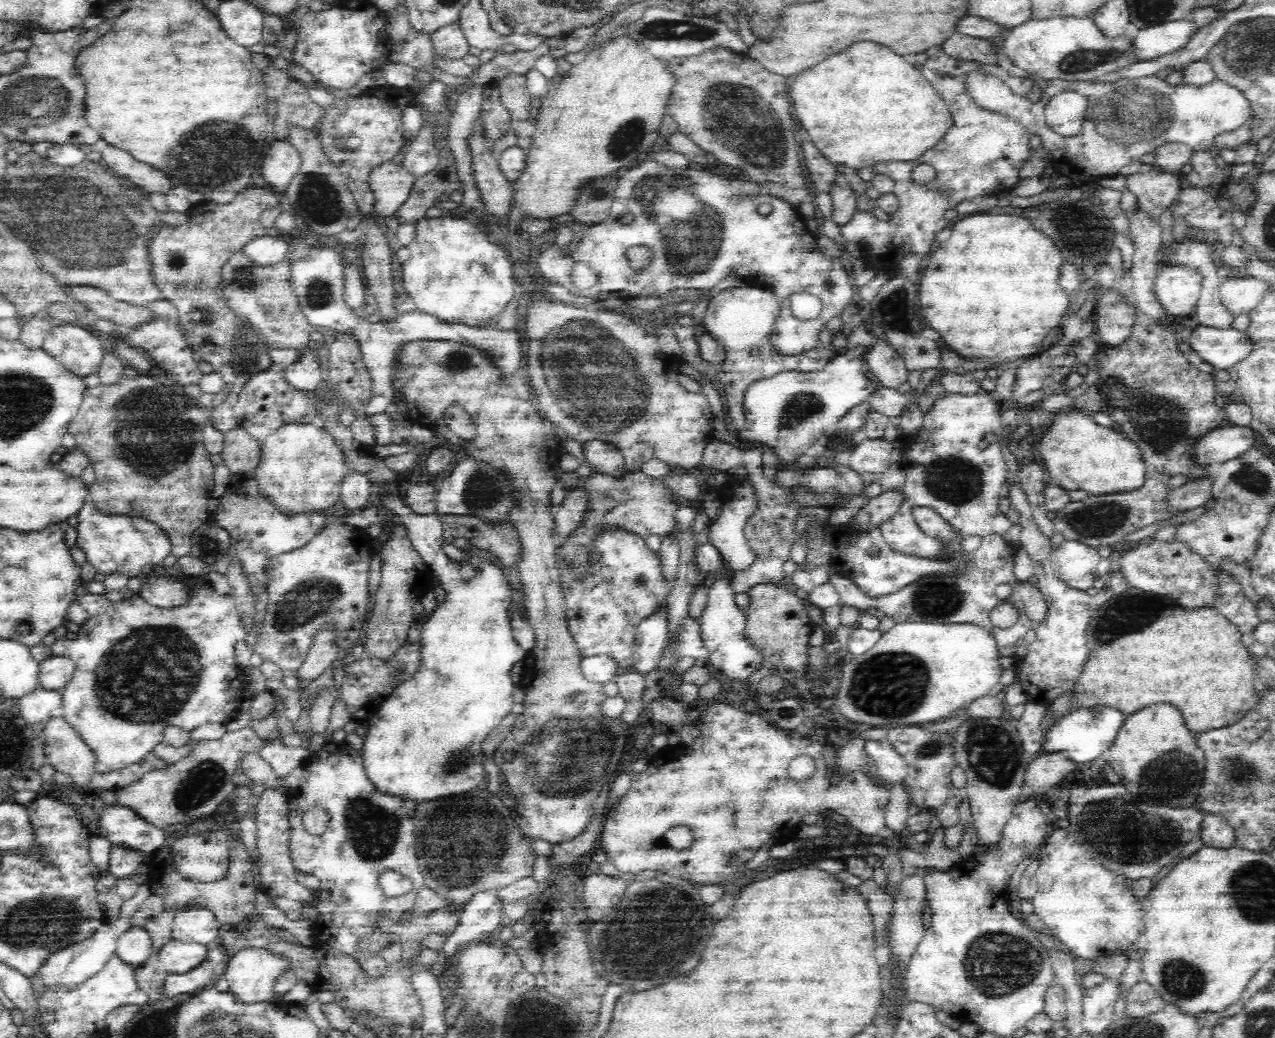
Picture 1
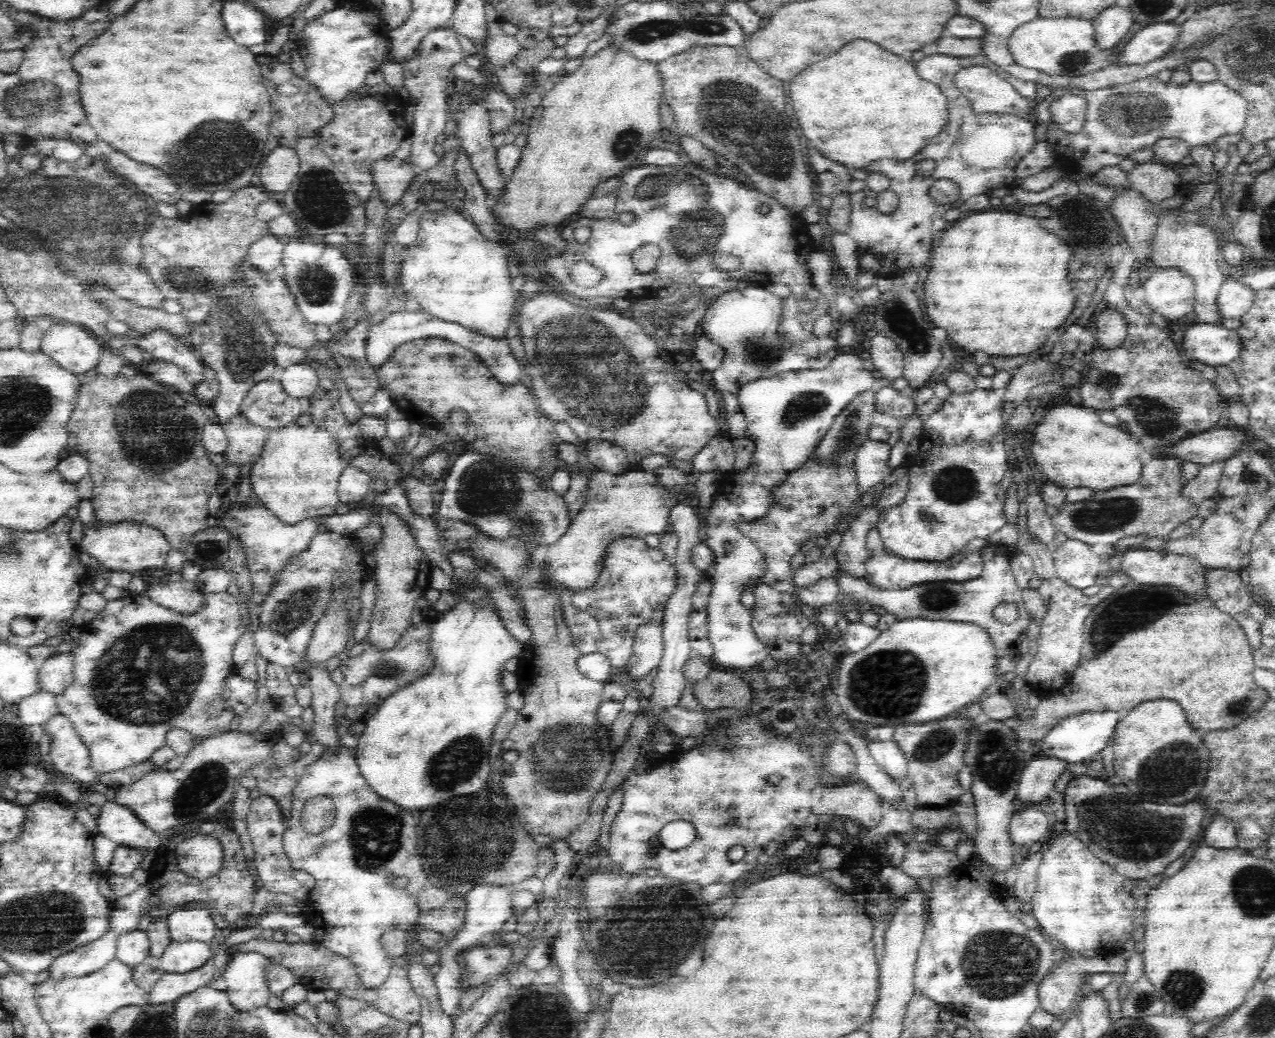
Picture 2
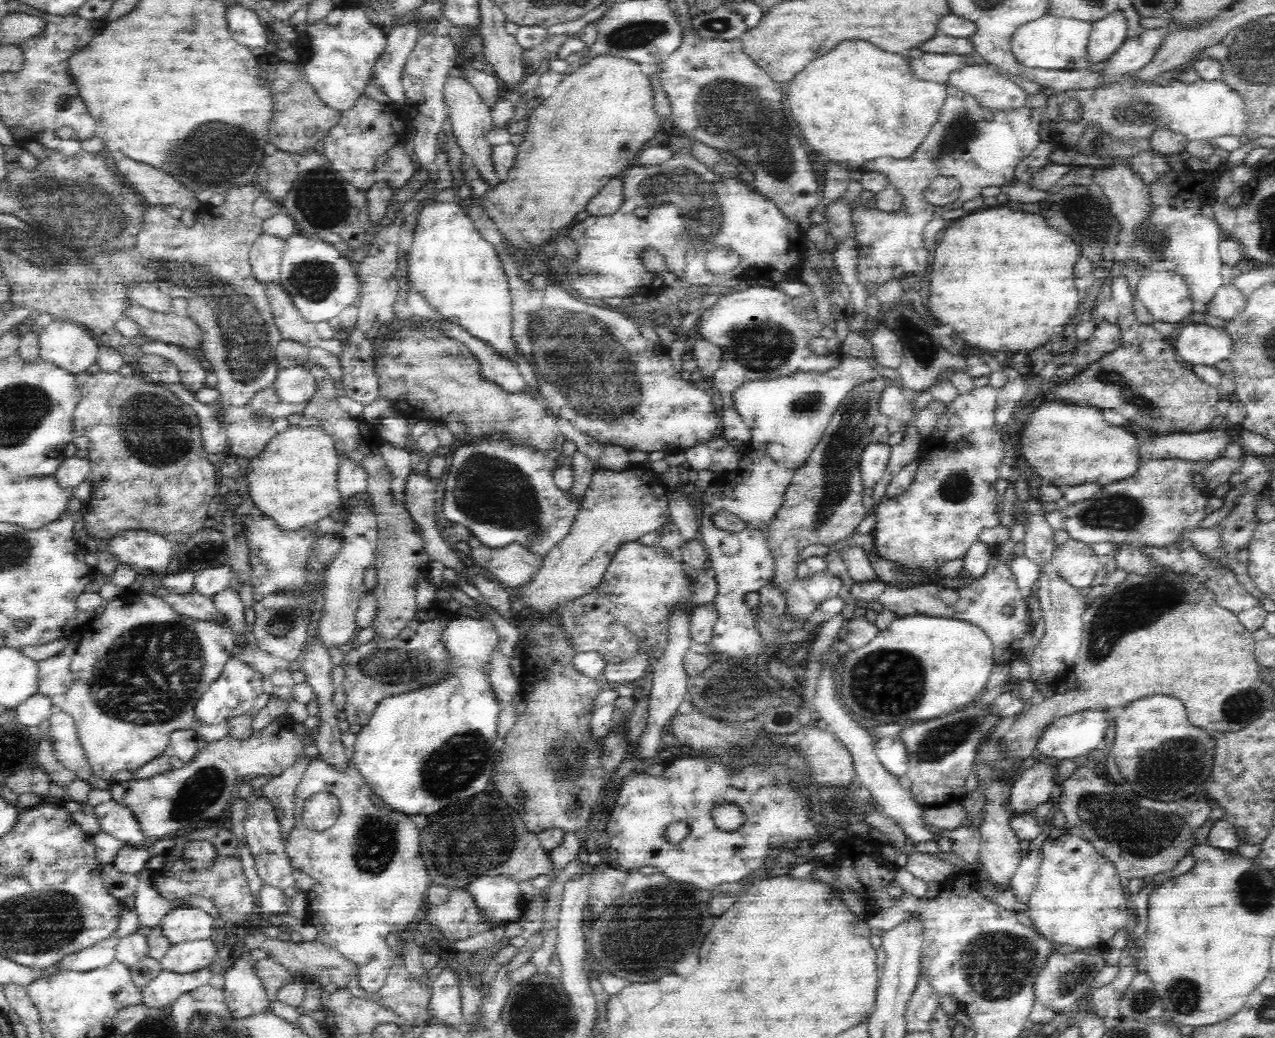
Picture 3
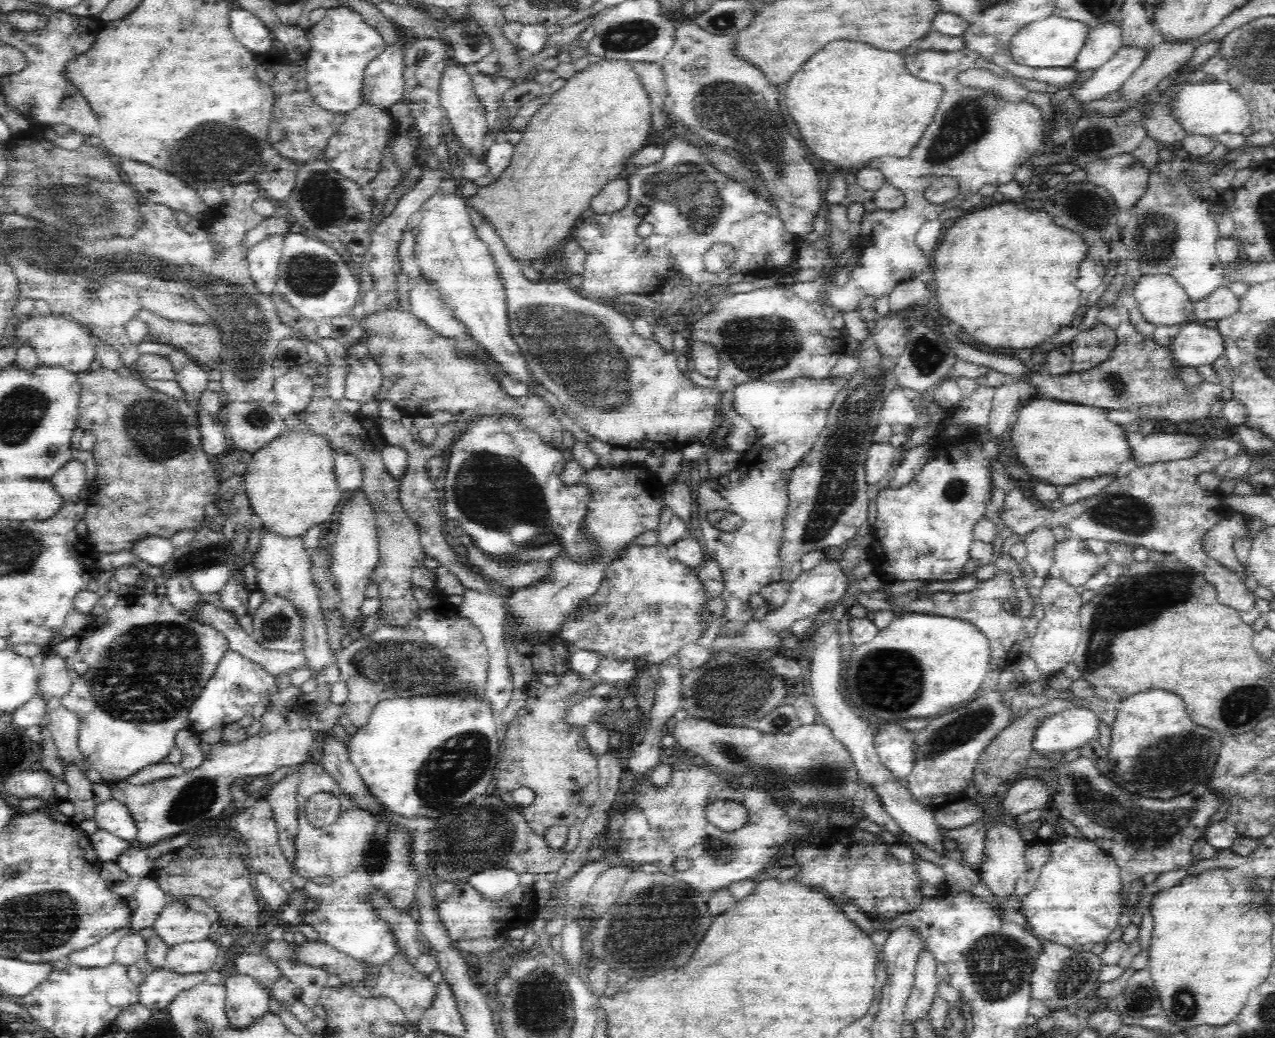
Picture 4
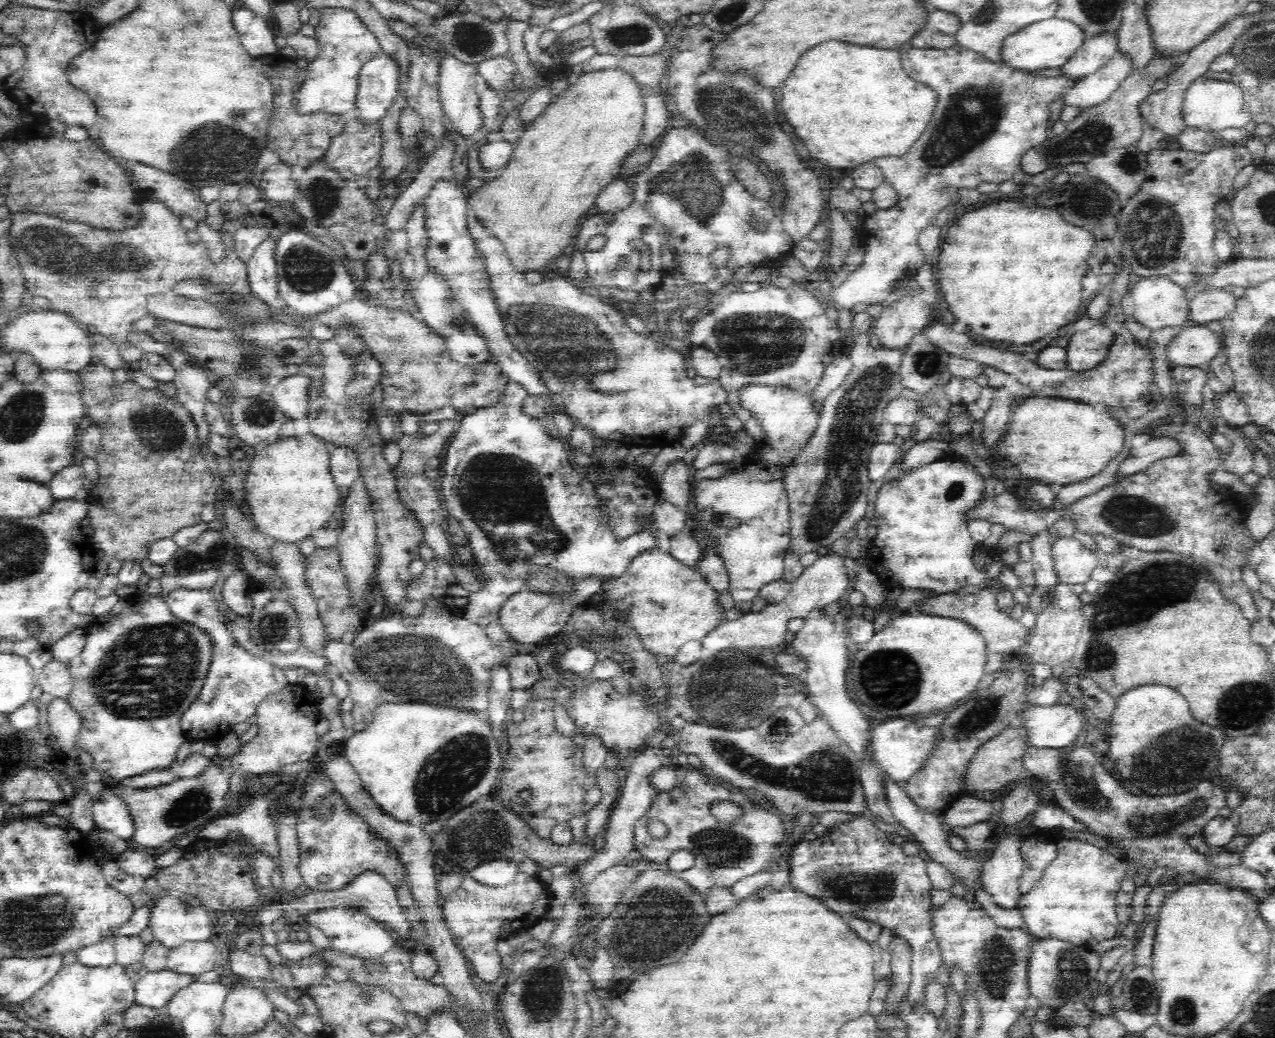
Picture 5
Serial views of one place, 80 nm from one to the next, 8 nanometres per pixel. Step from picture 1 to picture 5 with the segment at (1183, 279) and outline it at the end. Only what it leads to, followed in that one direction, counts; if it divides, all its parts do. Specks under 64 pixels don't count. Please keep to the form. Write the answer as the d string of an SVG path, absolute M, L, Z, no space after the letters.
M1142 277L1130 290L1130 296L1135 303L1134 320L1148 330L1189 323L1187 293L1169 278Z

